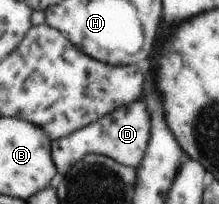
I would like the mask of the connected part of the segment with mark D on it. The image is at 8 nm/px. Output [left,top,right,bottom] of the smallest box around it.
[51,100,151,176]

